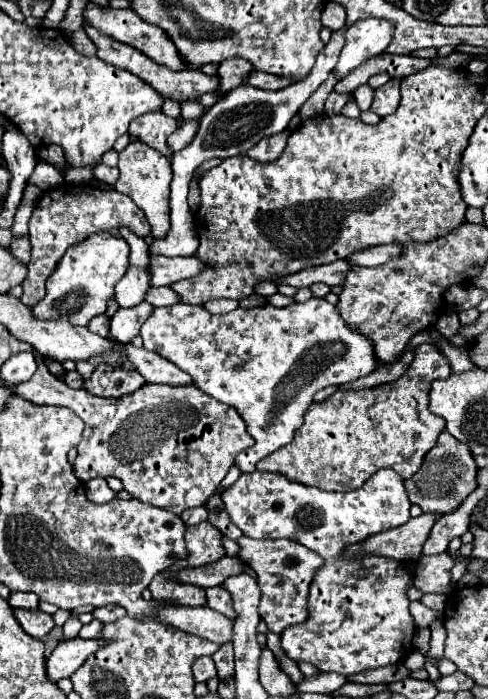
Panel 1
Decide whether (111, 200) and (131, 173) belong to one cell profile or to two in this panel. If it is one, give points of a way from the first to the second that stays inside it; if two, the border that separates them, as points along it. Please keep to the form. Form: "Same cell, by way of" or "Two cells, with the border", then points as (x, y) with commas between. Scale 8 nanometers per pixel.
Two cells, with the border (114, 188), (115, 191), (128, 195), (133, 200), (133, 203), (145, 213), (145, 217), (151, 226), (150, 236)

